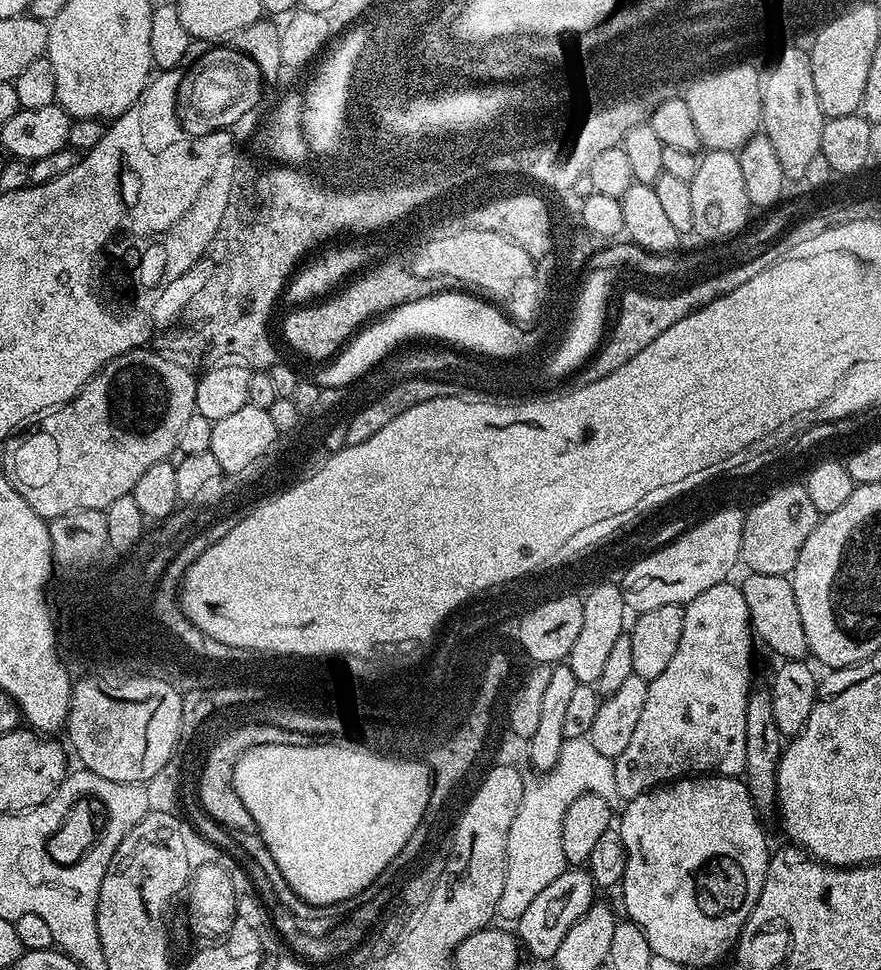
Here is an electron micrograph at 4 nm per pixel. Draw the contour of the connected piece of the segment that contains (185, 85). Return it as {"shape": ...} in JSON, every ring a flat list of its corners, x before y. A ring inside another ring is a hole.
{"shape":[[220,44,209,47,185,71,176,95,176,116,188,136,202,136,231,129,260,102,266,81,258,64,241,49]]}

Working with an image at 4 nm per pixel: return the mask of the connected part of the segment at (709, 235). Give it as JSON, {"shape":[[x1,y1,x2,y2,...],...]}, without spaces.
{"shape":[[708,150,703,154,705,156,699,157,696,173,690,182,690,198,695,203,692,232,708,240,718,240,714,242,724,242,749,227,750,205,746,194,746,178,742,178,742,166,737,153]]}

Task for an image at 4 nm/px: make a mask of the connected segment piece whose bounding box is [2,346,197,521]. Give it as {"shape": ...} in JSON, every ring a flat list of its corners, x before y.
{"shape":[[148,346,130,349,108,361,71,402,49,411,33,432,24,430,9,436,2,444,2,467,14,490,47,521,74,511,105,510,122,495,131,493,138,478,142,478,154,462,169,459,171,452,177,451,183,426,195,413,197,377,191,376,179,363,183,364]]}

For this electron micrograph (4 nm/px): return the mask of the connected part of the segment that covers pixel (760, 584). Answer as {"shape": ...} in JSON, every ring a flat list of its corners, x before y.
{"shape":[[748,572,738,587,742,598,746,598,746,610,750,614,752,630,757,641,760,640,785,661,803,661,809,655,806,630,802,630,802,617,798,615,798,602,794,602,794,586,788,576,778,574,758,574]]}

